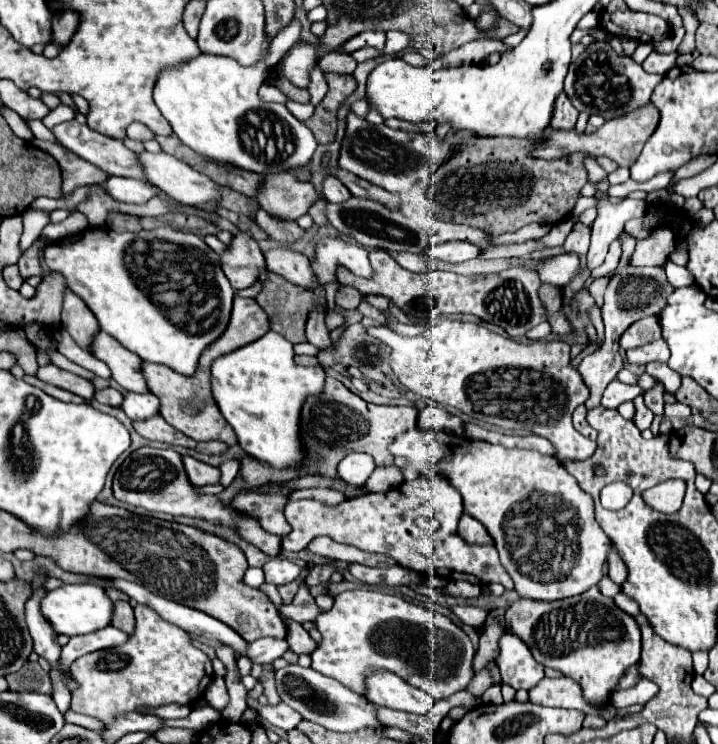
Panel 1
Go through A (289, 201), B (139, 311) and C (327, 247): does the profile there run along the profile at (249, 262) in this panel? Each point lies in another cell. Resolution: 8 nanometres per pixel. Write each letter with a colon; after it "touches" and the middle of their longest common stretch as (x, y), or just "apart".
A: apart
B: touches (224, 275)
C: apart

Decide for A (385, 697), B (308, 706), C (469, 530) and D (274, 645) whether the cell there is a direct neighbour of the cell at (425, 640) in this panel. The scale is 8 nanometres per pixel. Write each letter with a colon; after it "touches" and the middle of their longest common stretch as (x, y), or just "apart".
A: touches (399, 677)
B: touches (337, 681)
C: apart
D: apart

